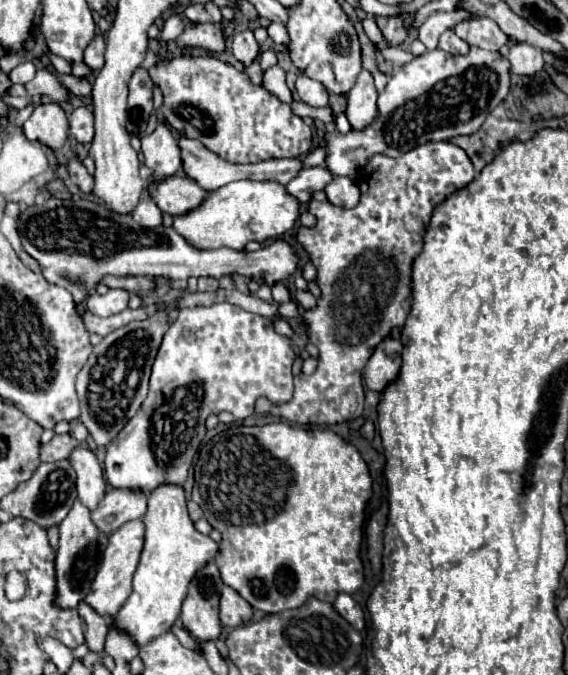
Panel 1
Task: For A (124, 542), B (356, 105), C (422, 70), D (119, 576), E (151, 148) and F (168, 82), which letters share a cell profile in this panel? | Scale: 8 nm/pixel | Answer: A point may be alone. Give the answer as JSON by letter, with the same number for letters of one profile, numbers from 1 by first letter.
{"A":1,"B":2,"C":3,"D":1,"E":4,"F":5}

